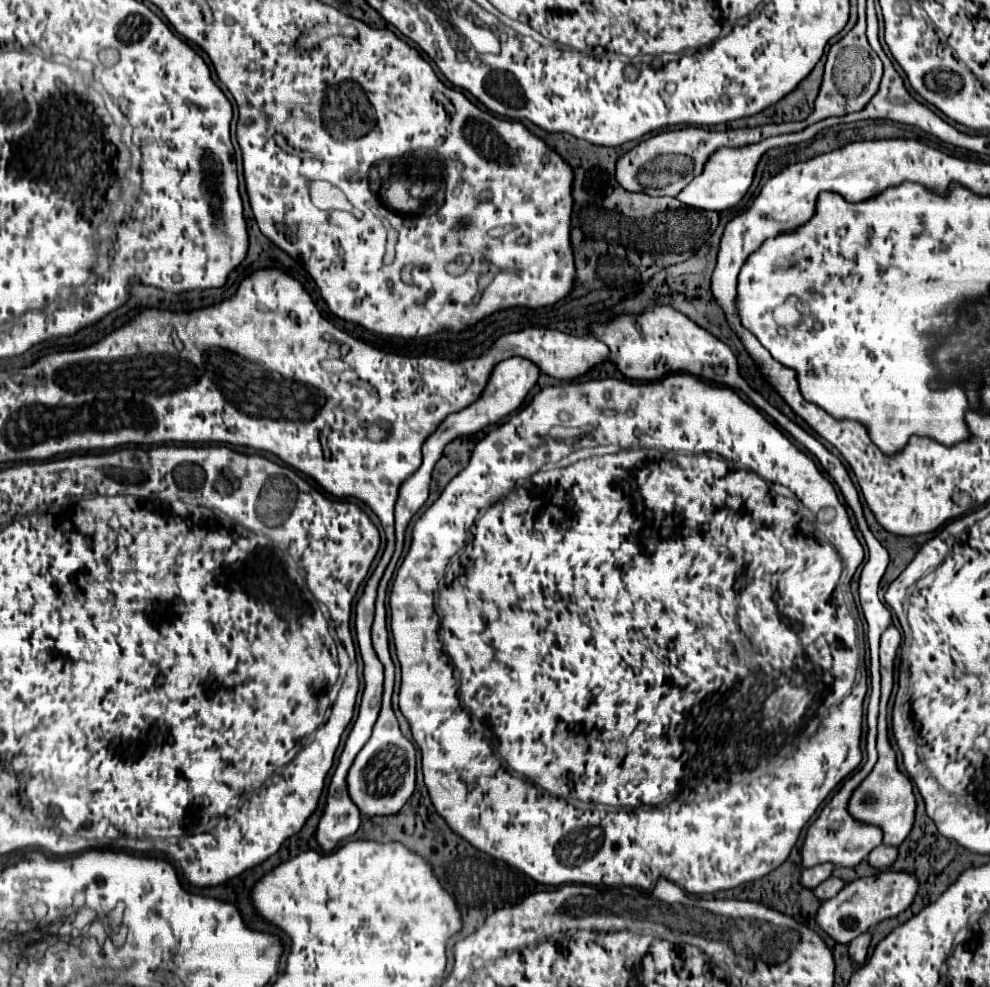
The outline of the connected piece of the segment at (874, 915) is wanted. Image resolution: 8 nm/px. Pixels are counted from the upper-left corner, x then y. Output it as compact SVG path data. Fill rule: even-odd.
M888 870L878 876L860 878L860 880L850 882L848 886L844 886L834 898L824 900L822 906L818 908L814 920L816 920L818 928L824 930L836 944L850 944L854 938L868 932L872 926L876 926L884 918L892 918L892 916L898 916L900 912L904 912L912 904L916 890L918 890L916 876L906 874L906 872Z

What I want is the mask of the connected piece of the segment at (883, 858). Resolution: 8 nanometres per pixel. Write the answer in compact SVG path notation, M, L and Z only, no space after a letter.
M880 844L880 846L876 846L876 848L868 854L868 864L870 864L872 868L886 870L886 868L890 868L890 866L896 862L896 858L898 858L898 848Z

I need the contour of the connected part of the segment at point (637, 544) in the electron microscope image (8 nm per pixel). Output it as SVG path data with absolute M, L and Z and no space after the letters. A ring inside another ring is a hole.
M668 374L654 382L628 382L628 380L584 380L584 382L566 382L558 386L546 386L534 394L532 402L510 416L504 424L490 430L474 448L468 466L454 476L440 498L418 518L412 530L412 544L396 572L396 580L390 592L390 632L394 638L394 648L398 654L398 662L402 668L402 686L400 686L400 710L404 718L410 722L412 738L420 746L422 752L422 772L424 784L428 788L430 800L436 812L446 820L446 824L468 840L478 850L508 862L512 868L522 870L532 880L548 886L560 884L592 884L592 886L636 886L644 890L652 890L656 880L664 876L672 884L680 886L690 894L714 894L718 890L730 890L744 882L758 880L764 874L776 870L794 848L800 830L824 802L824 798L834 790L862 760L860 752L860 734L862 734L862 700L866 696L869 685L869 673L865 664L865 630L859 616L859 609L854 602L850 583L857 568L864 560L862 544L858 542L850 518L846 514L844 504L838 500L834 486L820 474L814 460L808 458L802 450L798 450L788 436L778 430L764 414L760 414L754 406L746 404L732 388L726 386L710 386L692 374ZM568 412L572 420L566 426L560 426L564 432L558 434L555 442L547 438L548 430L560 424L558 414ZM596 424L592 434L602 435L601 443L596 438L580 438L576 430L568 430L568 426L586 426ZM640 438L642 450L630 450L625 444L632 444L632 439Z

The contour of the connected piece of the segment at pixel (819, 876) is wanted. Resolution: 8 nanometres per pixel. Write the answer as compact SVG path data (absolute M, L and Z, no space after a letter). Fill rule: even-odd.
M818 864L814 868L808 868L800 874L800 884L804 888L816 888L820 882L824 882L826 878L830 878L832 874L832 864Z

